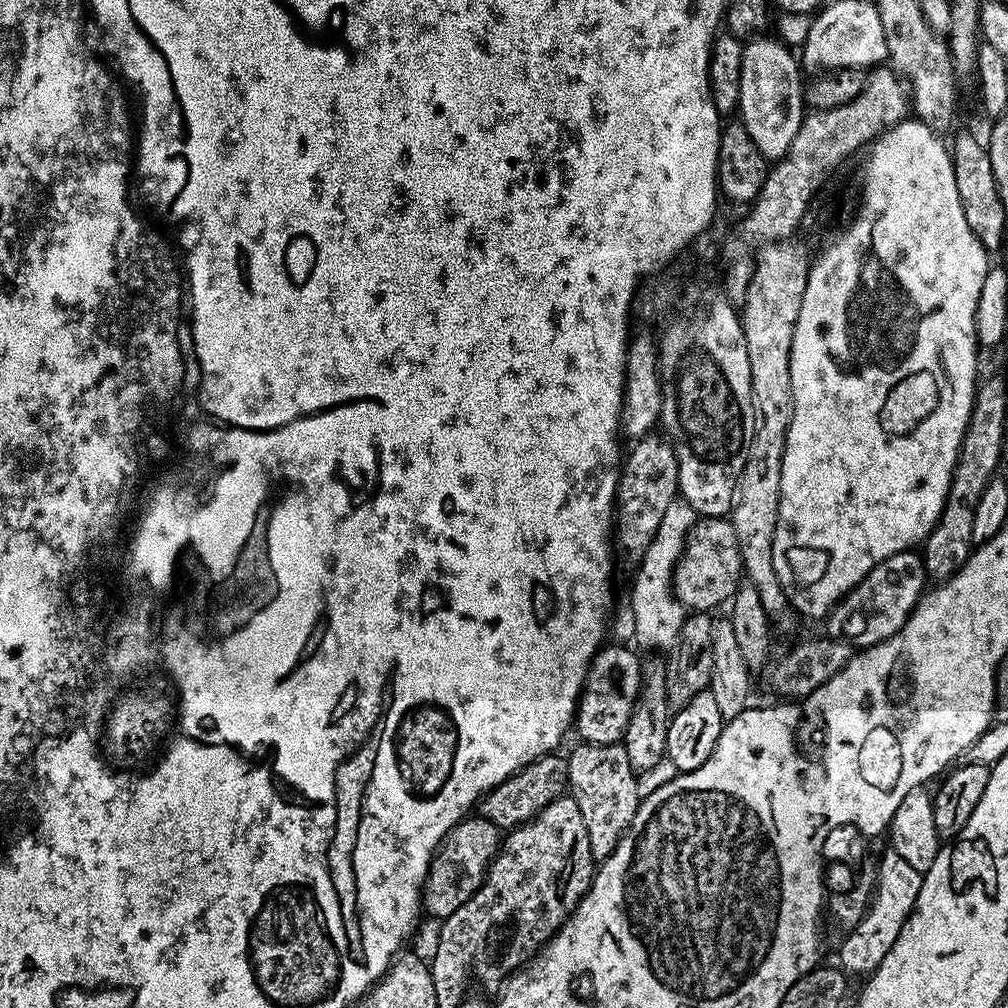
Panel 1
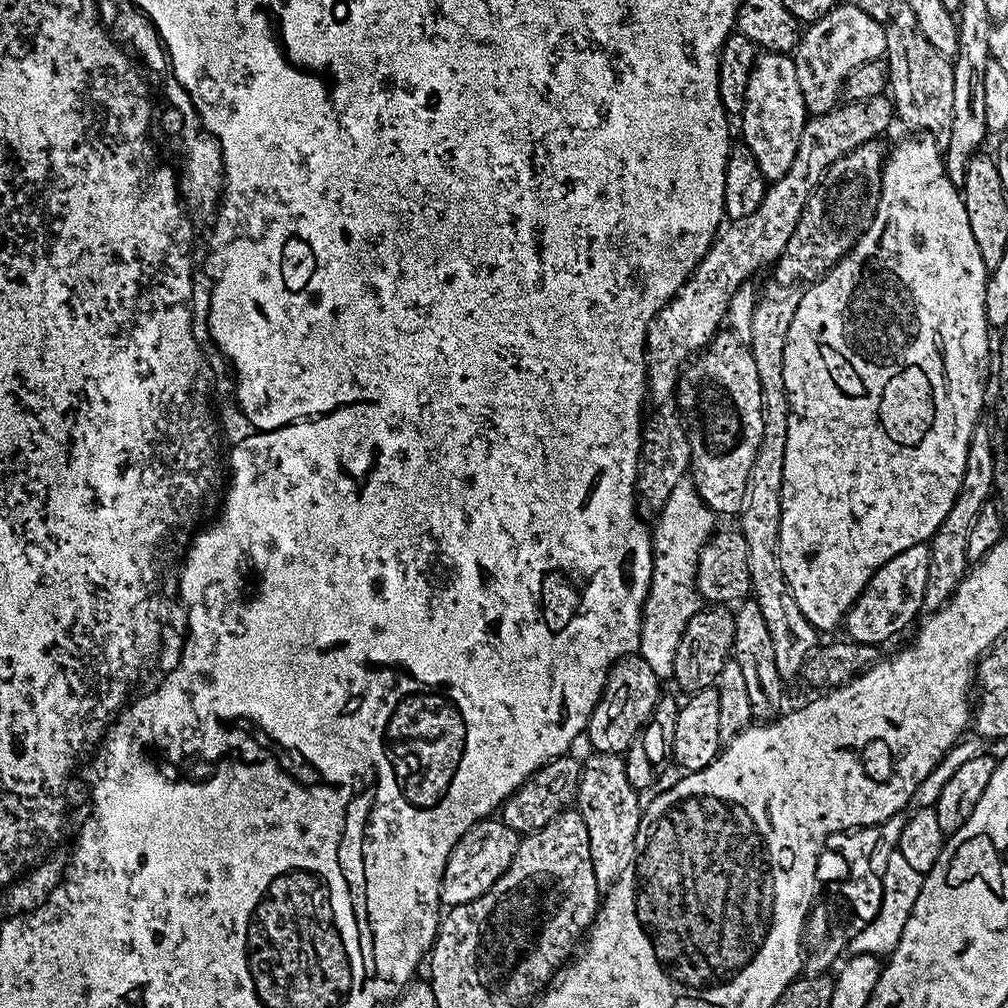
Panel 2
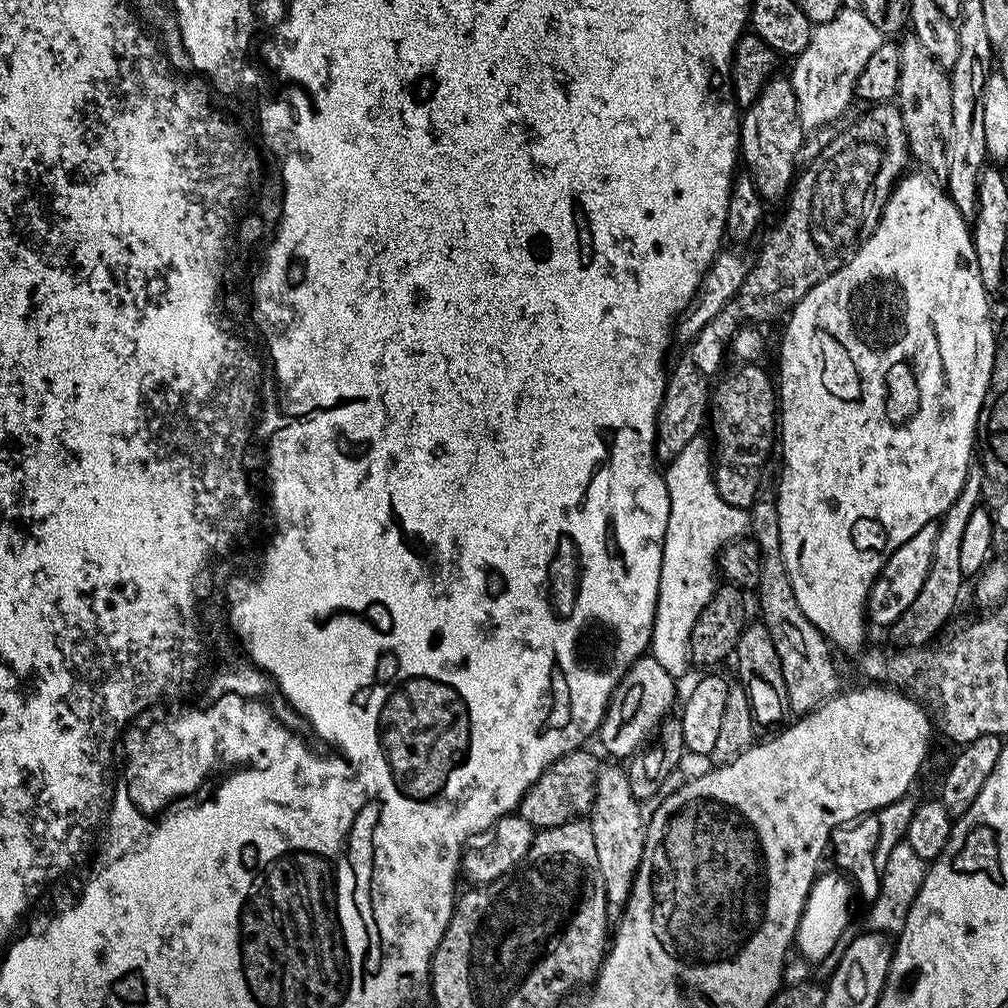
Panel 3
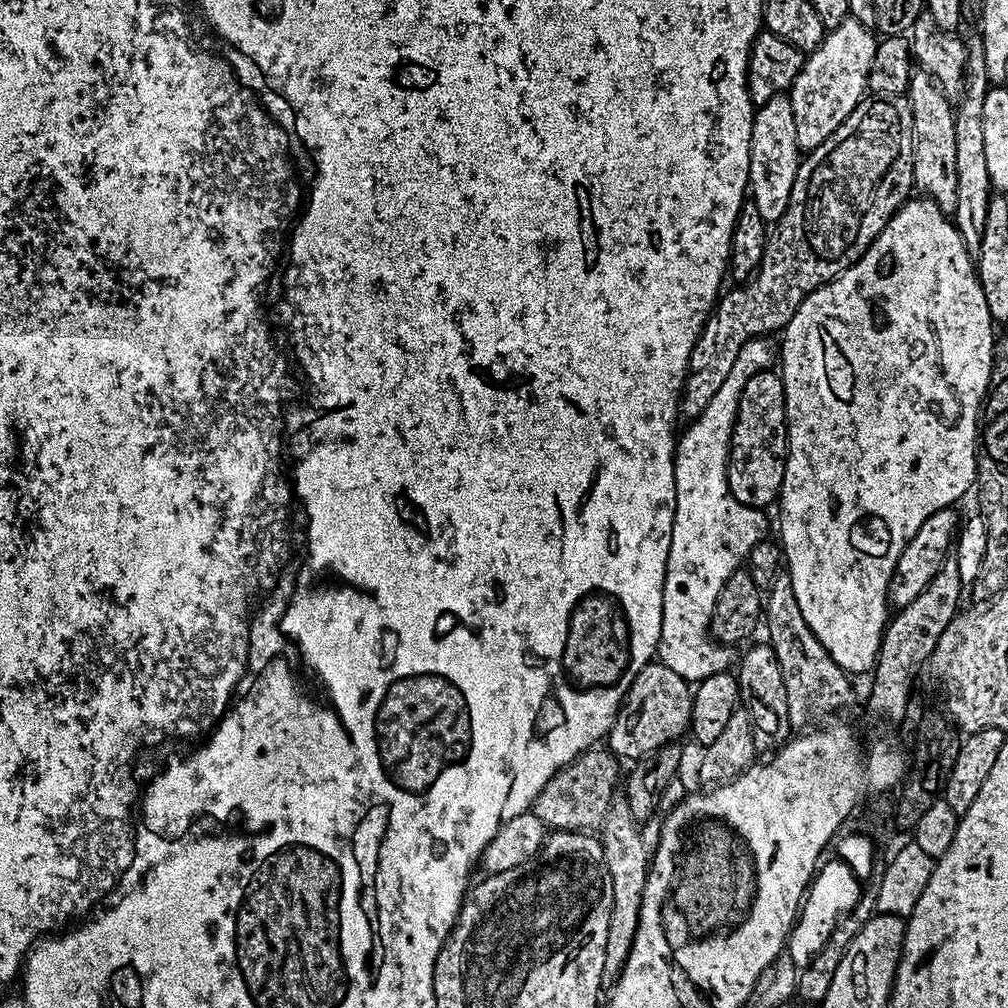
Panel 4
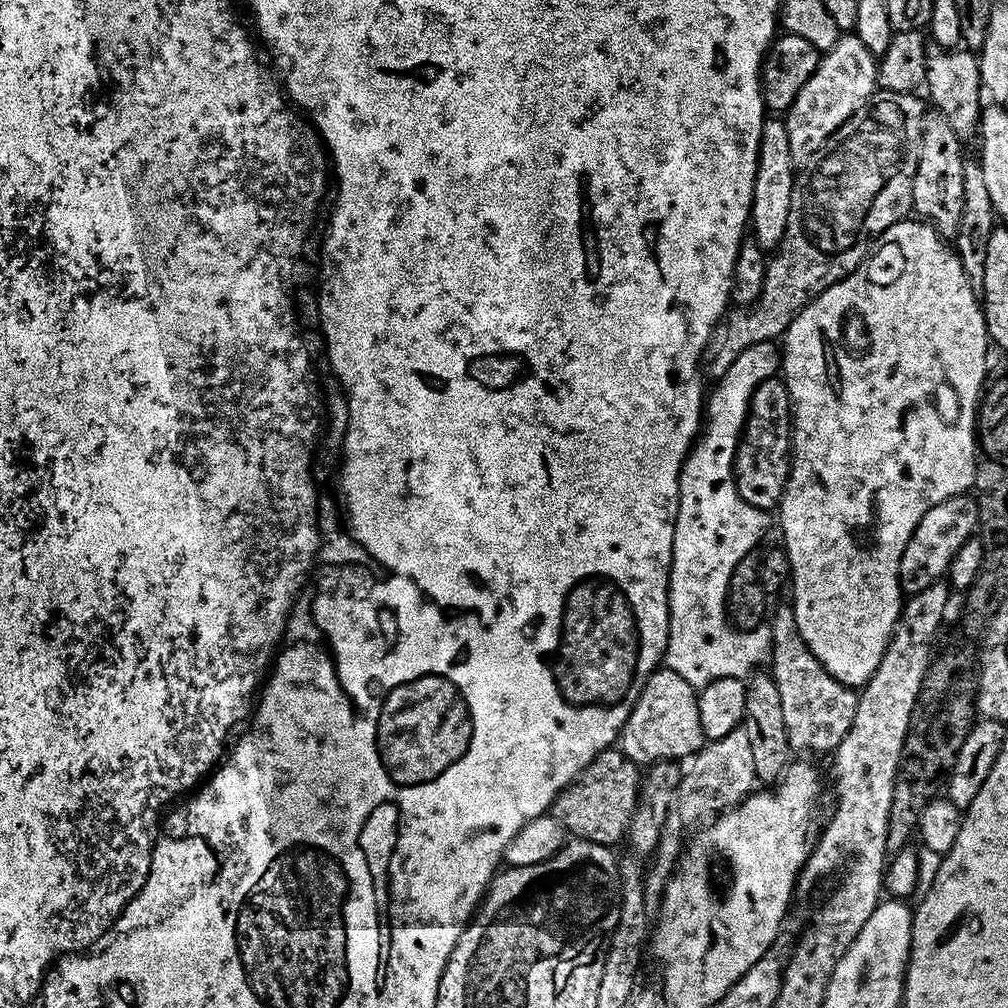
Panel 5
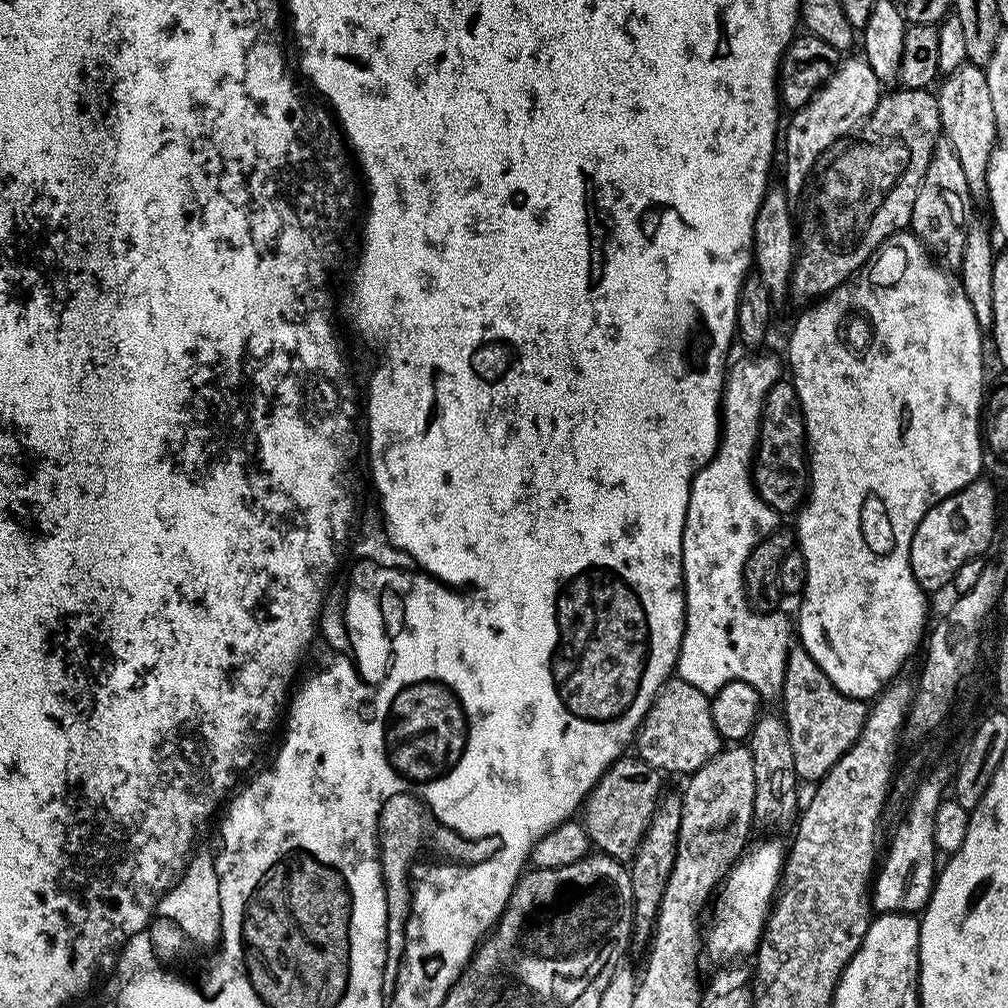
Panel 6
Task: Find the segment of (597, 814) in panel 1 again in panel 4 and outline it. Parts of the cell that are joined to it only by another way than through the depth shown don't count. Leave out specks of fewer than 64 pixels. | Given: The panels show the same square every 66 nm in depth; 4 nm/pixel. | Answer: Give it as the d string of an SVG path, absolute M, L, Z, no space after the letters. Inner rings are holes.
M624 802L613 803L612 810L605 817L602 825L604 861L612 875L614 886L614 906L610 910L610 930L604 963L604 979L608 982L615 981L624 969L624 963L628 960L639 928L642 894L650 867L650 848L649 845L648 848L644 845L644 836L640 833L640 828L641 825L633 818L627 803Z

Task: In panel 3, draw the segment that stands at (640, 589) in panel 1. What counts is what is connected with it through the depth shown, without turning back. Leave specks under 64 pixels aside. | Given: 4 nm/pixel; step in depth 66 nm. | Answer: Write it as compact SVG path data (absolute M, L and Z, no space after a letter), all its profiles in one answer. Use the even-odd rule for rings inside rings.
M703 435L691 439L664 470L670 494L670 519L662 550L650 655L662 670L666 670L666 674L677 678L683 677L683 672L690 668L690 638L694 624L718 587L716 576L718 580L720 551L736 539L747 537L751 531L751 513L745 508L730 506L718 494L710 444L704 439Z

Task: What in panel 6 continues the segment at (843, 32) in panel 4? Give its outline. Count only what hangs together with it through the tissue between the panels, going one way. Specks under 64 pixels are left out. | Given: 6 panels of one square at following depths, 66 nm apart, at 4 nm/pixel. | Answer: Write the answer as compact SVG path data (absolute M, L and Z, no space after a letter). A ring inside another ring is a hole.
M852 54L835 65L831 78L817 88L807 104L791 113L792 121L788 124L788 133L785 136L783 133L782 136L782 156L784 152L782 184L789 197L796 198L799 192L801 195L805 191L817 160L831 144L855 133L871 116L882 95L880 88L882 81L874 74L874 70L870 70L868 61Z

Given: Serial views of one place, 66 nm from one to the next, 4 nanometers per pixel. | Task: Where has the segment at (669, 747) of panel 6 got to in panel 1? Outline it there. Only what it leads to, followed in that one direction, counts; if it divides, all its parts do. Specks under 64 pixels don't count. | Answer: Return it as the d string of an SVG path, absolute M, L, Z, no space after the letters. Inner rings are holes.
M609 646L601 647L598 653L598 664L600 660L600 677L597 678L596 684L594 682L595 679L589 678L584 681L583 689L580 693L580 699L578 701L578 707L576 709L576 718L574 721L575 731L580 731L579 739L583 741L585 744L619 744L624 739L624 731L626 730L626 726L630 722L630 718L632 717L632 710L636 707L636 701L639 697L640 690L642 687L642 660L641 657L636 657L634 653L631 652L628 648L608 648Z

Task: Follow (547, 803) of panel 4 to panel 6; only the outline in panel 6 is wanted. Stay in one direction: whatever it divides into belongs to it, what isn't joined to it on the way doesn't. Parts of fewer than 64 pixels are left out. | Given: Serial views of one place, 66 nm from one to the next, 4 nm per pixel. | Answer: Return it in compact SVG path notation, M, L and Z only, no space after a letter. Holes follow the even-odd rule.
M628 754L614 761L602 774L602 778L592 787L582 805L582 823L588 832L588 839L593 845L596 844L601 853L606 856L615 856L621 862L631 861L636 855L638 846L650 826L650 818L654 818L656 805L660 802L662 789L660 789L662 773L658 768L652 768L646 761Z

